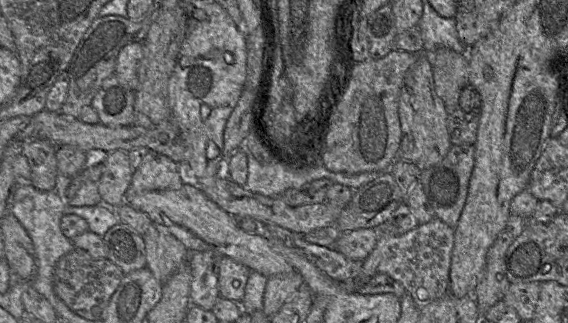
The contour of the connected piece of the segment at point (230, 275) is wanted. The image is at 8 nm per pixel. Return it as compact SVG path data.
M222 257L218 272L220 296L241 303L245 287L252 271L230 257Z

